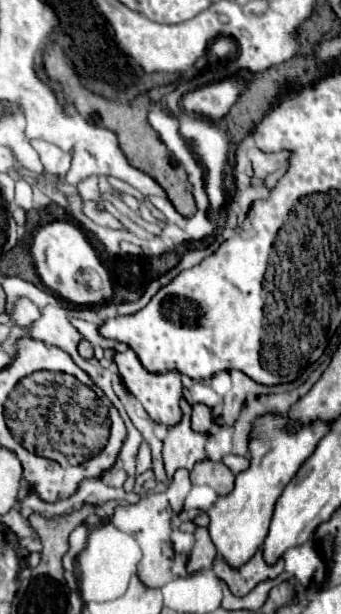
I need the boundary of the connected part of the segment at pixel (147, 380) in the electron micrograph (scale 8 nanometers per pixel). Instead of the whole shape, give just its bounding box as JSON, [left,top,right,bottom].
[115,349,183,425]

